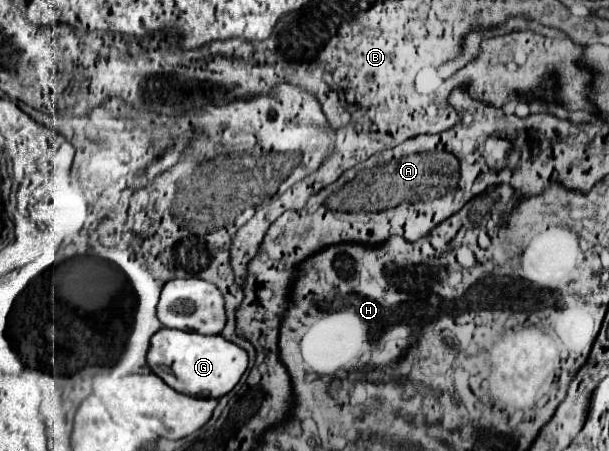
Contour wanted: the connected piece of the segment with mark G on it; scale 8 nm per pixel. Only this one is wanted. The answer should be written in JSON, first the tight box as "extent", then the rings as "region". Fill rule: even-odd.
{"extent":[147,328,249,398],"region":[[[161,328],[151,338],[151,346],[147,352],[147,362],[163,382],[167,382],[173,390],[197,398],[221,398],[235,388],[243,372],[247,370],[249,356],[247,352],[225,340],[223,336],[203,336],[197,332],[183,332]]]}

